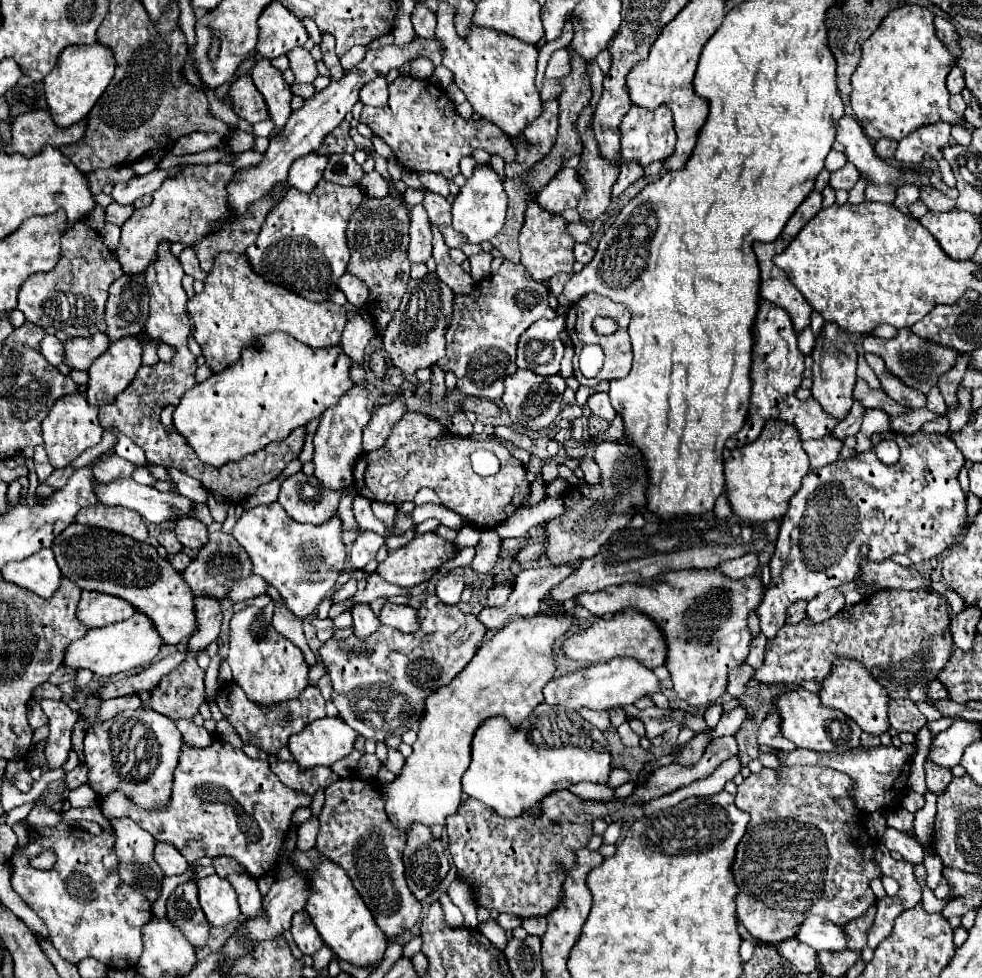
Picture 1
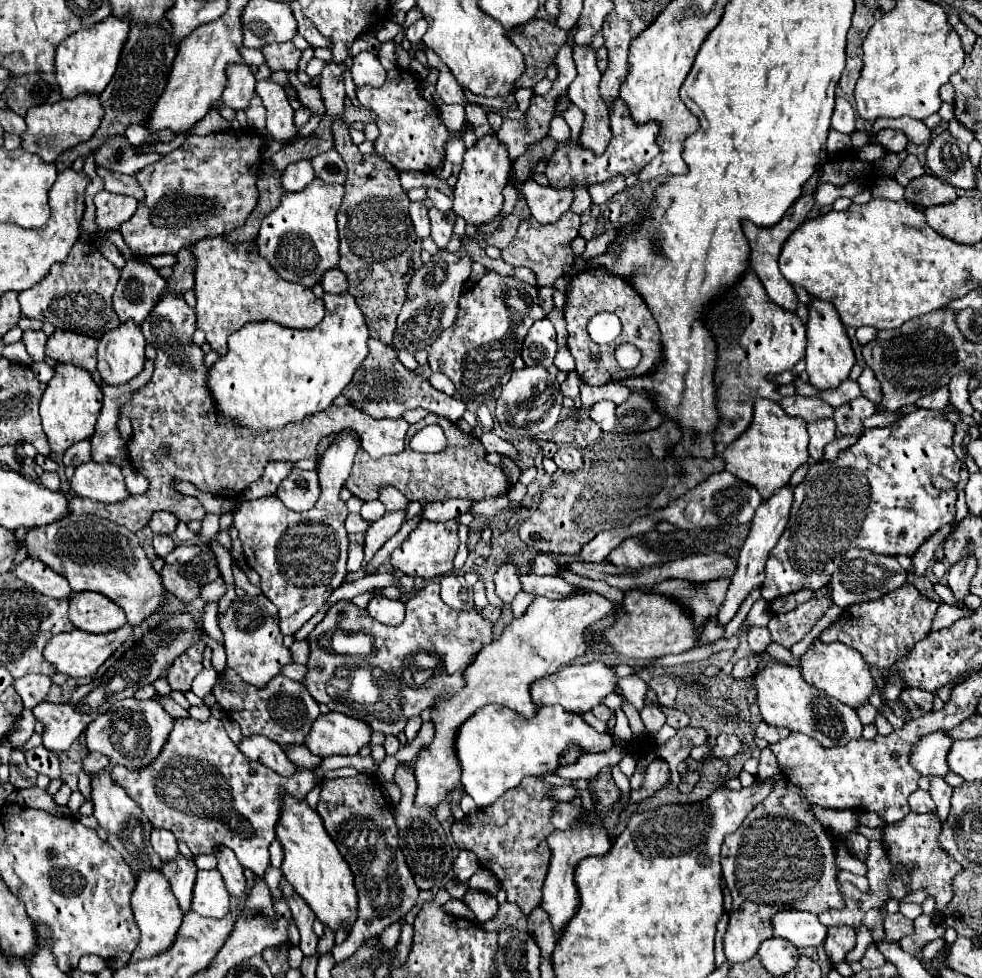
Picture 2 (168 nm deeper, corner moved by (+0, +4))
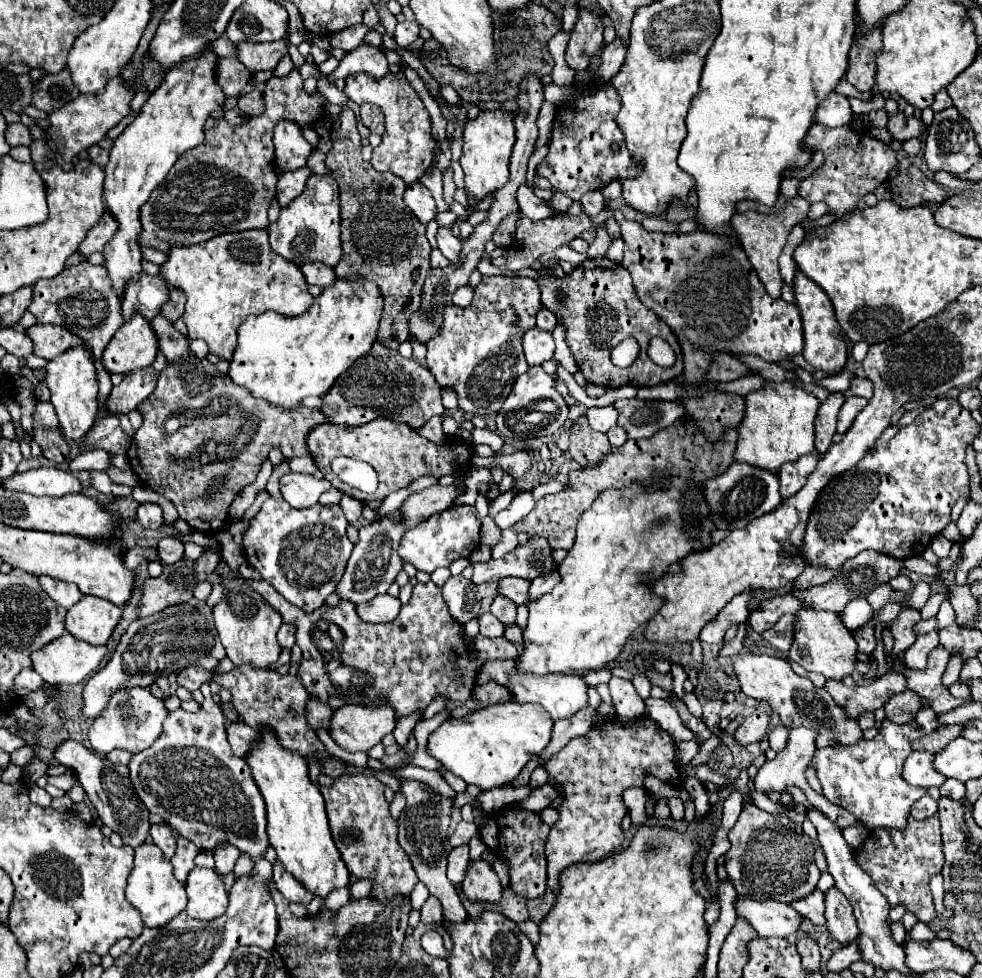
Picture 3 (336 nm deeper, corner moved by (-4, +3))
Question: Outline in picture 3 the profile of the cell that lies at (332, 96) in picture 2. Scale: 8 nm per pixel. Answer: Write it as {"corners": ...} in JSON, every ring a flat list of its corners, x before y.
{"corners":[[344,108,342,116,332,128,332,150,326,154,326,168,340,188,342,214,342,260,334,268,338,278,354,280,358,274,376,282,384,296,384,314,380,320,378,342,386,348,398,348,408,340,408,320,420,308,420,294,430,270,430,244,426,240,426,226,406,208,402,194,406,184,394,174,378,174,360,156,360,134,356,130,356,116]]}

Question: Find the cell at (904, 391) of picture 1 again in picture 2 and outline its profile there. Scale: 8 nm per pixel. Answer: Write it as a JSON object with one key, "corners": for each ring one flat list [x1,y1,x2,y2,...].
{"corners":[[864,367,864,371,862,371,858,383,860,383,862,395,868,397,872,403,880,405,880,399,884,397,884,393,880,391,880,381,876,379,876,375,874,375,874,371,872,371,870,367]]}

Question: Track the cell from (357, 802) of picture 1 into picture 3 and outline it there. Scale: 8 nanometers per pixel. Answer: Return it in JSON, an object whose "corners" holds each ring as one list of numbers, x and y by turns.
{"corners":[[352,774,342,776,330,788,320,788,320,792,326,800,332,840,344,864,356,878,374,878,370,896,378,898,380,902,392,900,396,894,408,896,418,880,406,852,396,840,398,830,384,798,384,784,370,774]]}

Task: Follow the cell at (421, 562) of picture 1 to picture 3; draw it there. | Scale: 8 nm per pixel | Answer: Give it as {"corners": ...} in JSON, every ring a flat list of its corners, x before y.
{"corners":[[468,504,454,506,452,510,444,510,432,518,424,520,424,524,410,528,404,534,398,552,404,562,410,562,418,570,432,574,440,566,450,566,458,558,468,558,480,542,480,526,482,526,482,522,480,522,474,506,468,506]]}

